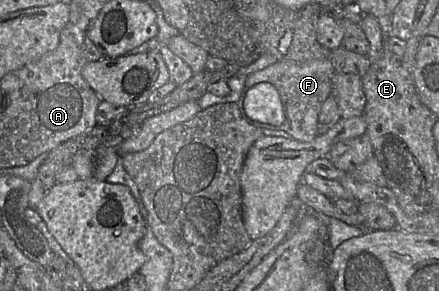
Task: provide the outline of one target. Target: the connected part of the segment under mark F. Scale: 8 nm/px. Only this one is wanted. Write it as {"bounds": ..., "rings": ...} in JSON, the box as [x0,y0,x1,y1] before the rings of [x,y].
{"bounds":[242,58,334,142],"rings":[[[320,58],[304,63],[296,63],[293,61],[276,61],[266,68],[249,74],[245,77],[244,87],[251,86],[255,82],[269,83],[277,90],[284,111],[284,121],[281,125],[272,126],[268,124],[261,124],[259,122],[246,119],[242,116],[248,124],[260,128],[270,129],[274,131],[284,131],[291,136],[291,139],[301,142],[310,142],[318,135],[318,116],[323,102],[331,95],[331,80],[334,74],[334,69],[329,58]]]}

